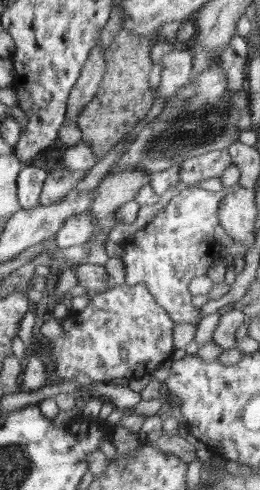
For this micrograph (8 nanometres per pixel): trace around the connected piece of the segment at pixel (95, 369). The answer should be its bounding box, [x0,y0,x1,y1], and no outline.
[47,283,173,382]

